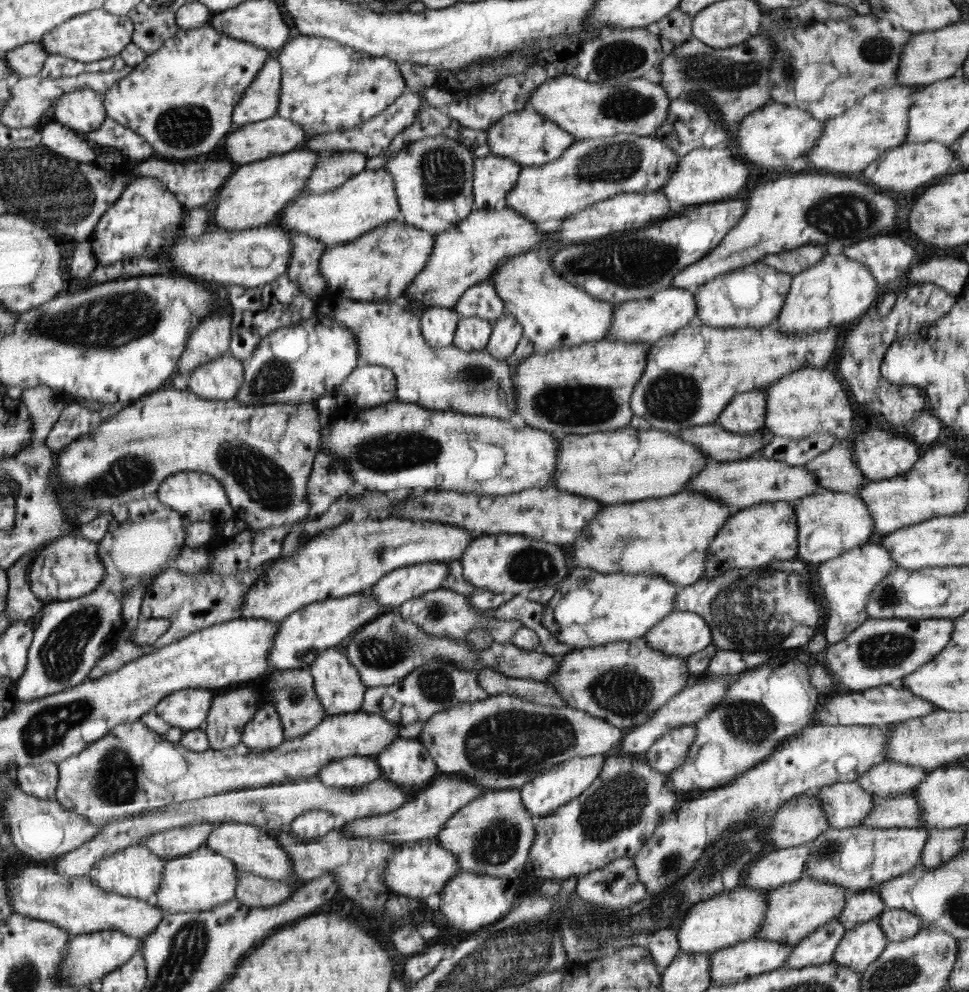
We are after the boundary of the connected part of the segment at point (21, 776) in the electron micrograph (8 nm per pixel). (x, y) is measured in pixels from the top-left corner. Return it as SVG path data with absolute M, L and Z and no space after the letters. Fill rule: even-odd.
M53 762L23 765L15 770L17 784L28 795L42 800L55 797L59 770Z

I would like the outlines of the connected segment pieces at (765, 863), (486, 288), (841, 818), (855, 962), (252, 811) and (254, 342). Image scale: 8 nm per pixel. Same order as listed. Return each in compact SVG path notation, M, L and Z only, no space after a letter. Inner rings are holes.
M808 845L784 850L770 851L744 877L744 884L753 889L770 891L785 883L800 880L805 876L805 866L810 857Z
M488 283L471 286L460 298L454 310L464 318L484 318L491 324L495 324L506 312L503 299L496 292L495 287Z
M855 782L837 783L812 792L822 802L828 824L835 829L862 825L874 809L876 797Z
M877 919L868 920L847 929L832 961L862 973L884 952L888 943Z
M315 776L266 787L232 791L212 797L204 797L196 801L170 805L164 809L157 809L137 817L130 817L104 825L103 829L97 832L92 841L80 846L80 849L57 857L54 870L58 874L68 876L88 875L91 868L99 860L130 846L144 845L144 842L150 836L154 836L154 833L198 825L204 822L244 823L272 833L283 828L283 826L289 826L292 821L299 818L300 815L308 813L308 811L324 811L334 815L339 822L342 822L387 814L398 810L400 806L404 806L407 802L407 795L401 790L399 784L386 778L377 779L375 782L358 788L341 789L324 786L320 779Z
M285 273L276 281L256 288L244 288L238 285L226 285L232 313L231 347L232 357L248 365L253 350L270 332L281 327L294 327L314 316L317 308L322 308L301 292L299 286L292 282Z

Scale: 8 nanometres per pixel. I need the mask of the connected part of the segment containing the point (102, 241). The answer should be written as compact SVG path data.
M135 176L119 200L100 217L95 232L88 238L98 264L110 266L135 255L154 257L154 252L162 248L162 238L175 240L182 212L182 203L178 204L176 195L163 182L151 176Z

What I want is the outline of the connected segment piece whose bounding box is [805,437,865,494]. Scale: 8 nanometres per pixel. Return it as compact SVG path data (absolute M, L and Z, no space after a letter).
M848 438L805 464L816 475L820 487L851 494L863 487L865 476L854 462Z

